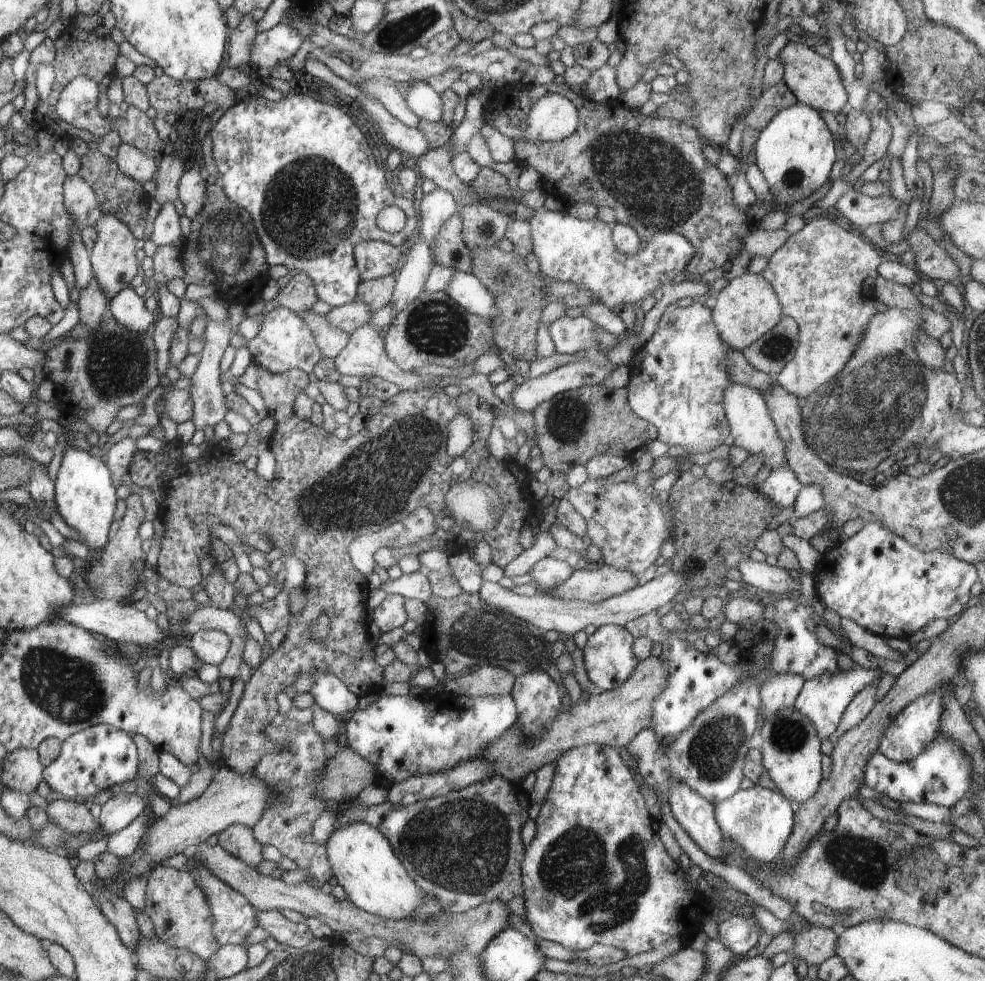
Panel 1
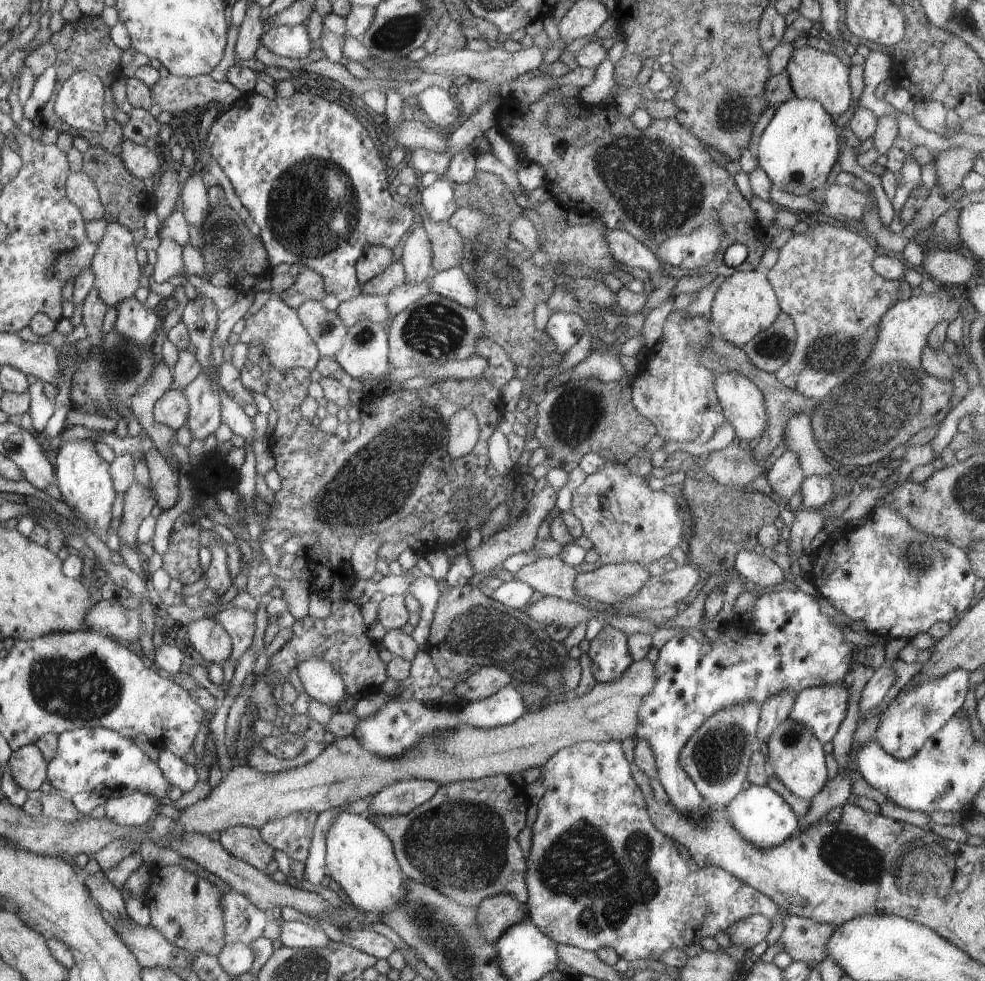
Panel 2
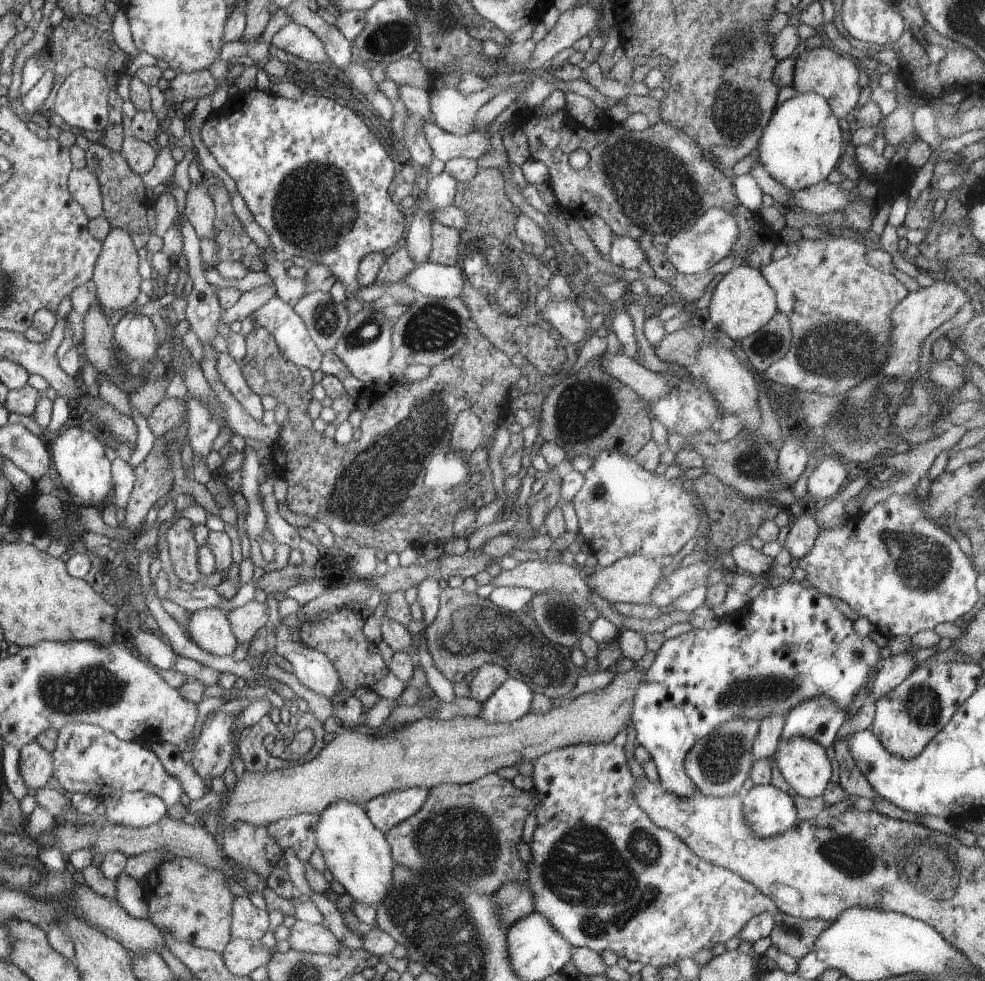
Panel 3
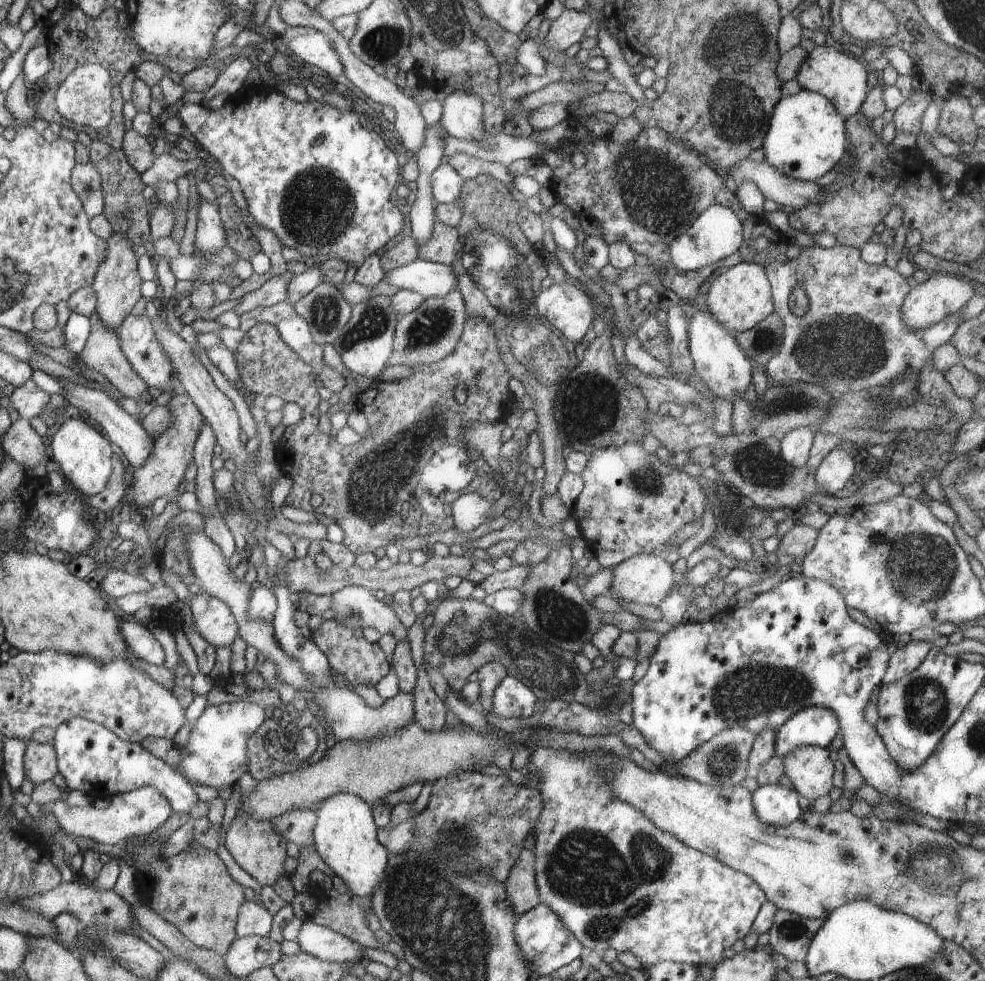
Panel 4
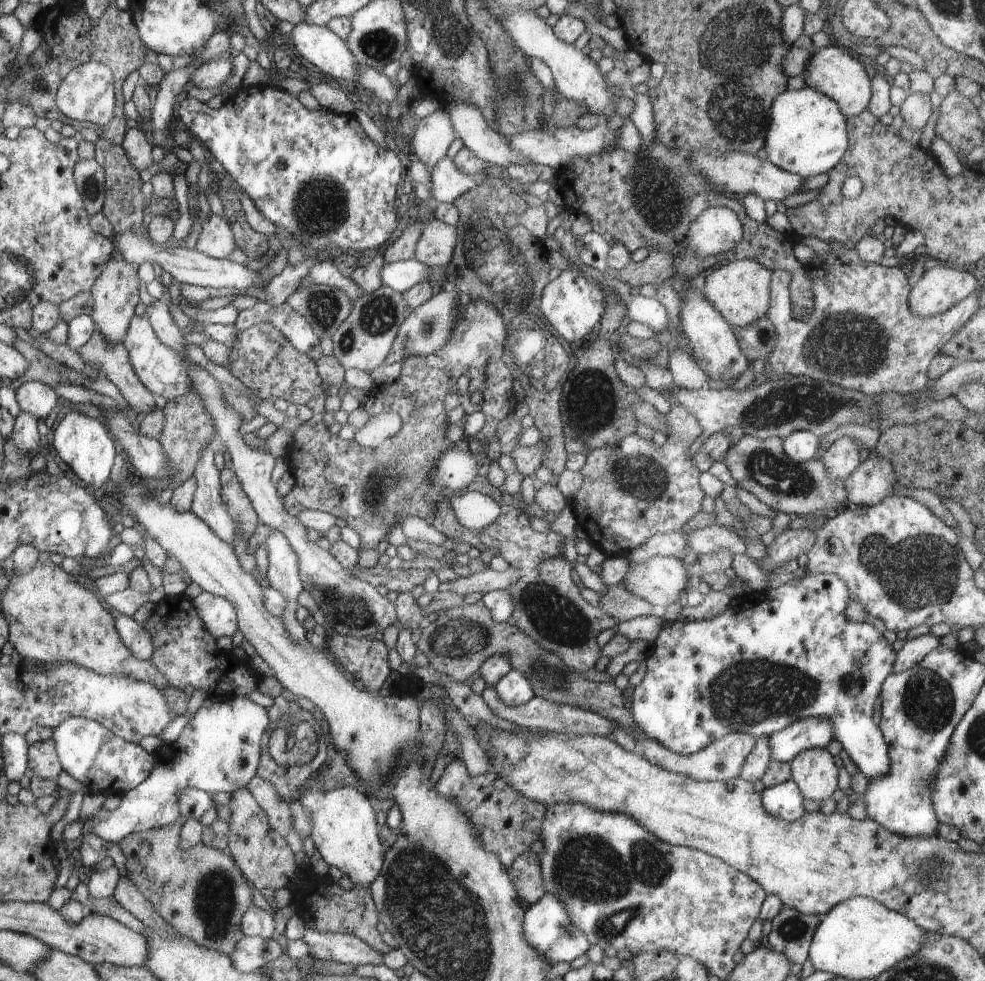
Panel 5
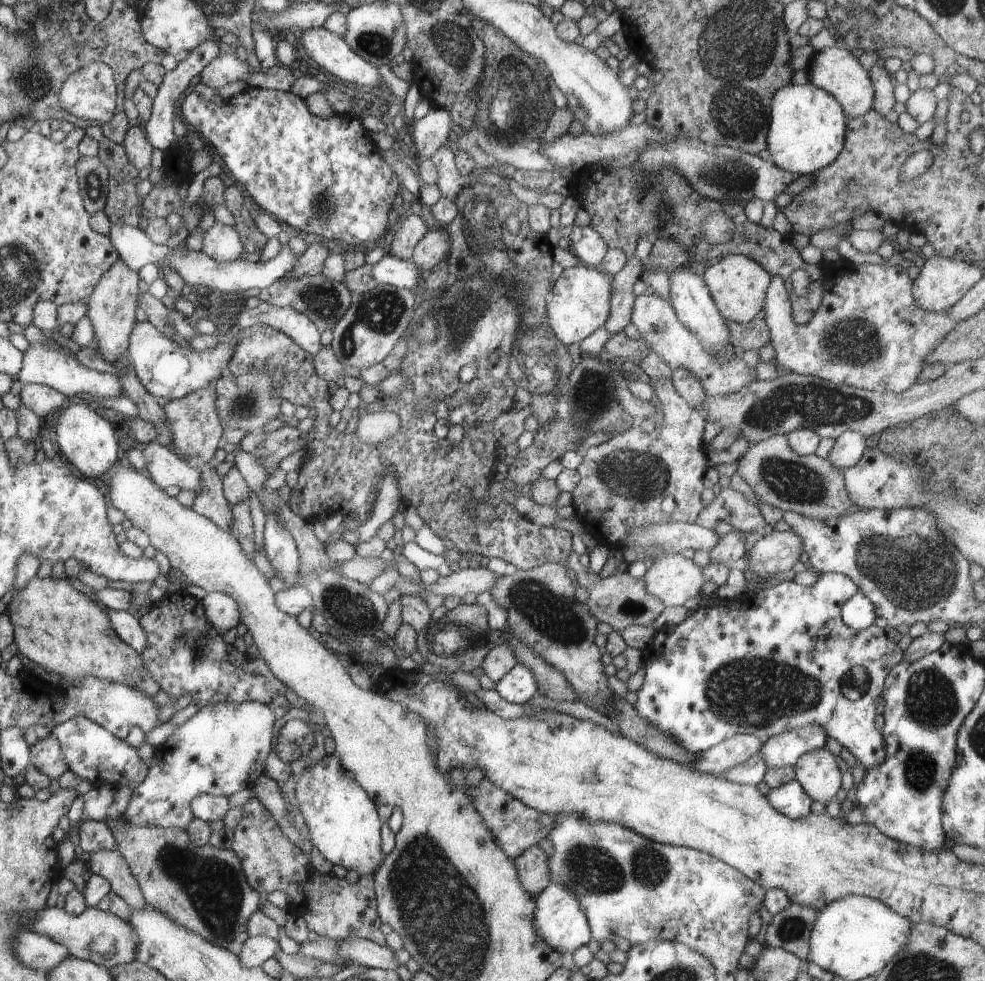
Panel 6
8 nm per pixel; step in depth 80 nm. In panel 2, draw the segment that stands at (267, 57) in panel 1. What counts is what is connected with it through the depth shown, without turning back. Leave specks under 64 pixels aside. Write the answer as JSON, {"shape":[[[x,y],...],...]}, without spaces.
{"shape":[[[302,24],[270,27],[261,36],[260,45],[276,56],[304,58],[313,48],[318,46],[318,43],[312,44],[310,42],[306,24]]]}

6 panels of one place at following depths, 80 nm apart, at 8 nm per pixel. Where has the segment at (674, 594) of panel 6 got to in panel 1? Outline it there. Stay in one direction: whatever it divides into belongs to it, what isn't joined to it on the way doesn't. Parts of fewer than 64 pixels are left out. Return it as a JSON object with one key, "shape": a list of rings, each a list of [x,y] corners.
{"shape":[[[603,565],[598,570],[575,569],[565,583],[551,588],[546,594],[594,604],[633,589],[637,582],[635,574]]]}

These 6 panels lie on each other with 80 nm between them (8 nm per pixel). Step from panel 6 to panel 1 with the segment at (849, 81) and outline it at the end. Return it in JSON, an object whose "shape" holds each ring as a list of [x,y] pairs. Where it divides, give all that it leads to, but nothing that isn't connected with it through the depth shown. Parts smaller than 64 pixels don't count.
{"shape":[[[791,38],[784,48],[781,48],[778,56],[783,66],[783,81],[798,102],[816,110],[828,110],[835,115],[842,112],[848,100],[847,92],[836,65],[830,59],[822,57],[814,51],[814,48],[808,47],[795,38]]]}

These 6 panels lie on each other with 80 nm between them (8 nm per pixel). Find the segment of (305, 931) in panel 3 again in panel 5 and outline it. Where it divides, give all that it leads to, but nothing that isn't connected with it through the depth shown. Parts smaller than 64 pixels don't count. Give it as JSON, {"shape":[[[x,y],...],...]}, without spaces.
{"shape":[[[307,927],[301,939],[309,944],[310,955],[320,962],[330,960],[355,965],[382,963],[381,953],[352,935]]]}

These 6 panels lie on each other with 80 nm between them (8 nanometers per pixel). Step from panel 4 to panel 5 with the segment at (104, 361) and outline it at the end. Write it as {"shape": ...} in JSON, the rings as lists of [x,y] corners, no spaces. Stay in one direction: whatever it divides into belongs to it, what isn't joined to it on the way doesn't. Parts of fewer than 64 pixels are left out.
{"shape":[[[98,330],[92,333],[90,340],[84,346],[81,346],[76,352],[80,354],[83,360],[92,368],[97,368],[102,377],[106,377],[118,390],[120,394],[128,401],[130,412],[140,413],[142,411],[149,413],[156,409],[154,399],[156,395],[150,392],[140,382],[138,375],[131,365],[129,354],[124,345],[118,343],[111,345],[106,337]]]}

